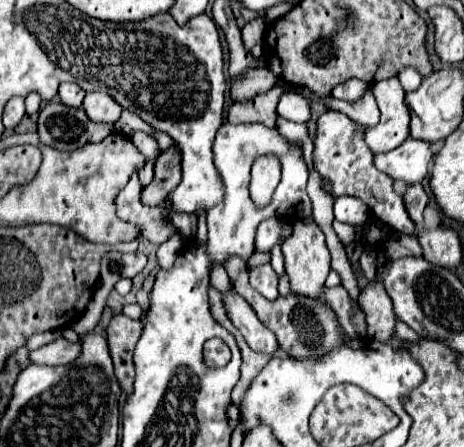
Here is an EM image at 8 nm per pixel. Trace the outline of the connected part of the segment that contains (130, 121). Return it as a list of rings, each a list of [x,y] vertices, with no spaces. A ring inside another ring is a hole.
[[[123,110],[123,114],[117,120],[115,128],[117,128],[117,132],[135,132],[135,130],[141,130],[141,132],[145,132],[149,136],[151,136],[151,130],[153,130],[147,122],[143,122],[139,116],[131,114],[129,110]]]

